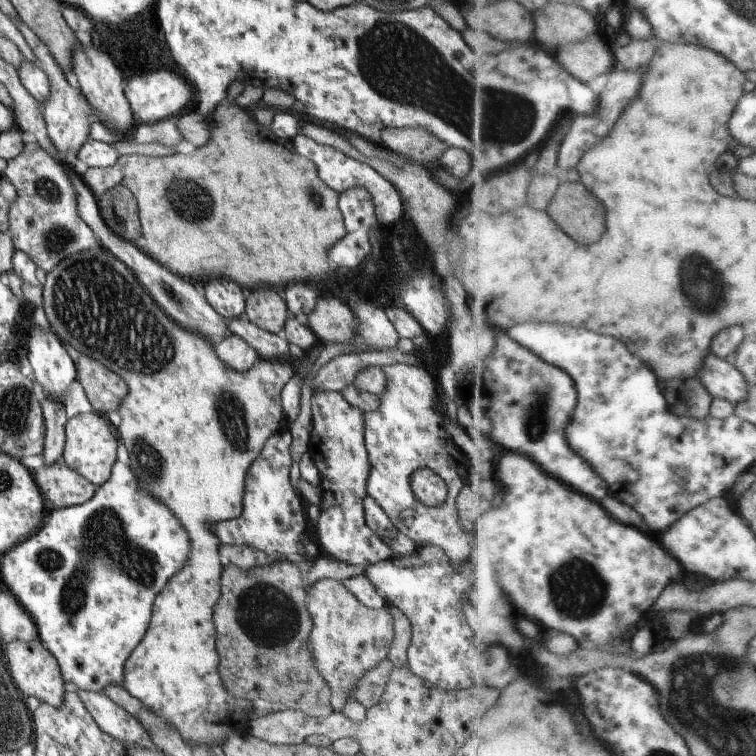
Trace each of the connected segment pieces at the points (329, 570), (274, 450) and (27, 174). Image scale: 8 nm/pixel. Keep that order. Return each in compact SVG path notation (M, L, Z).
M321 553L312 562L307 579L309 585L305 588L305 592L307 593L308 588L320 579L334 578L343 581L344 579L361 575L364 572L365 568L360 565L352 566L342 561L332 560L324 553Z
M289 430L276 431L248 467L240 516L218 521L209 528L224 544L253 546L266 554L293 558L301 549L303 529L300 500L292 480L290 467L292 435Z
M27 139L24 150L7 162L3 173L17 190L17 201L9 208L9 230L17 236L15 251L25 252L38 268L49 273L67 256L102 248L90 226L80 218L71 180L35 140Z

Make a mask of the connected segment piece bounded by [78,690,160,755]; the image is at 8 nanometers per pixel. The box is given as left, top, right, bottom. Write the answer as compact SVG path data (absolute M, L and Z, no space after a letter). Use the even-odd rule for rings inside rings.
M80 691L79 699L86 705L87 711L94 717L98 726L112 735L129 754L127 748L134 743L160 751L150 738L149 732L139 723L137 717L126 712L108 695L100 692Z

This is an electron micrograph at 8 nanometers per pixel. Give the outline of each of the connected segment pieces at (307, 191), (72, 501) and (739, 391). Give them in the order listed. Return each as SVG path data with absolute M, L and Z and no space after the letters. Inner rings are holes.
M220 104L216 108L214 114L214 122L212 126L212 134L210 140L202 146L196 148L190 153L175 153L169 156L153 157L142 154L127 154L120 155L117 163L119 167L123 168L123 179L120 184L129 188L136 197L139 208L139 219L142 225L142 240L140 242L144 252L163 264L170 272L174 274L182 274L184 278L190 280L198 280L198 278L230 278L234 282L238 282L240 286L248 286L248 289L255 289L260 284L284 284L284 288L288 287L290 283L298 281L303 283L316 284L317 281L326 280L328 274L340 274L330 262L327 250L337 244L345 233L345 224L343 221L342 211L339 209L339 194L331 189L320 177L316 164L311 160L306 160L305 156L300 156L300 153L288 150L284 144L280 142L272 142L270 138L260 138L258 130L254 126L254 122L248 118L248 114L238 108L236 104Z
M63 460L47 467L42 461L37 469L31 470L34 480L39 486L41 495L44 500L52 502L53 509L63 509L73 507L88 502L94 495L97 489L89 480L86 480L81 474L74 472L74 469L68 468Z
M712 350L709 352L710 356L706 359L699 379L714 392L716 398L729 400L737 406L748 398L749 381L730 360L718 356Z

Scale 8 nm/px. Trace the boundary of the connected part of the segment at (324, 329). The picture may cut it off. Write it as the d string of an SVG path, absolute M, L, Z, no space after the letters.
M323 296L317 297L311 314L307 314L305 324L308 324L321 343L343 343L353 339L357 318L346 299L340 302L334 296Z

